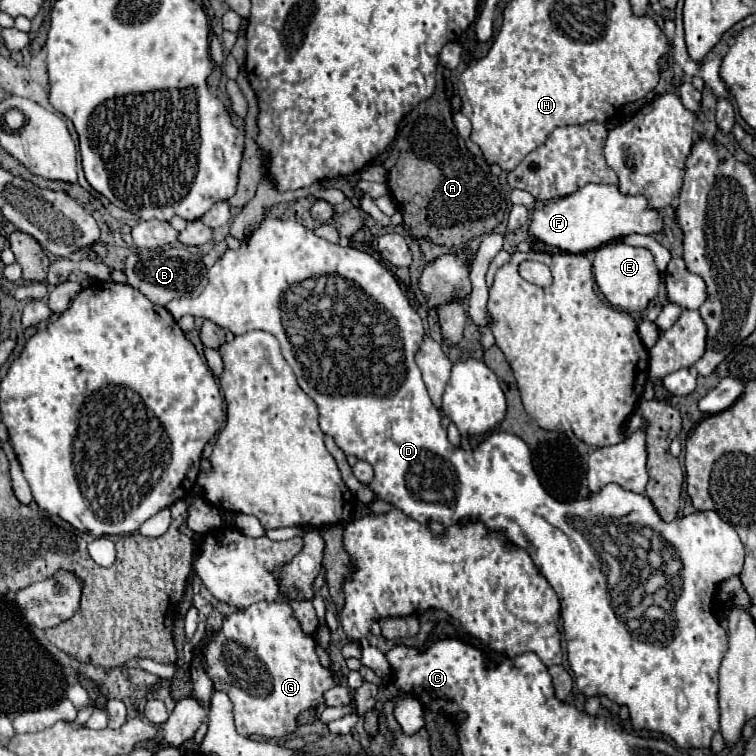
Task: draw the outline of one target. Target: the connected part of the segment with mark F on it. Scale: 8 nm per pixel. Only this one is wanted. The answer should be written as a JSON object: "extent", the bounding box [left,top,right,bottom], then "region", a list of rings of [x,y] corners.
{"extent":[529,183,661,253],"region":[[[589,183],[579,191],[551,199],[531,213],[529,235],[537,237],[539,241],[559,247],[567,253],[587,253],[593,251],[609,241],[617,241],[631,233],[649,235],[661,229],[661,217],[657,211],[647,209],[647,201],[643,195],[629,197],[621,195],[617,185],[595,185]]]}

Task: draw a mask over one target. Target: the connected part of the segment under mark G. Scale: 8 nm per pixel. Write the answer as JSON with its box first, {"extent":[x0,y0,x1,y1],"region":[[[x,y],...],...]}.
{"extent":[203,603,339,737],"region":[[[253,603],[237,613],[225,615],[221,629],[215,633],[211,643],[207,643],[203,657],[207,659],[205,671],[213,681],[213,687],[225,691],[233,703],[233,719],[237,733],[243,737],[259,735],[259,737],[285,737],[297,731],[297,717],[305,709],[321,705],[325,699],[325,691],[339,683],[339,677],[319,663],[315,653],[315,637],[305,635],[301,625],[297,623],[293,609],[287,603]]]}

